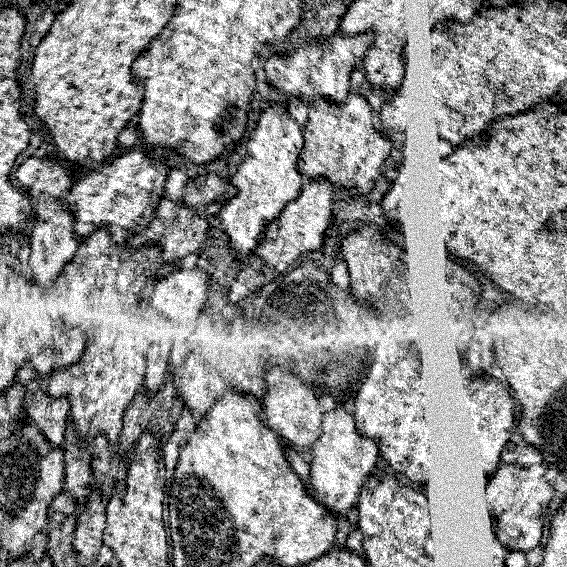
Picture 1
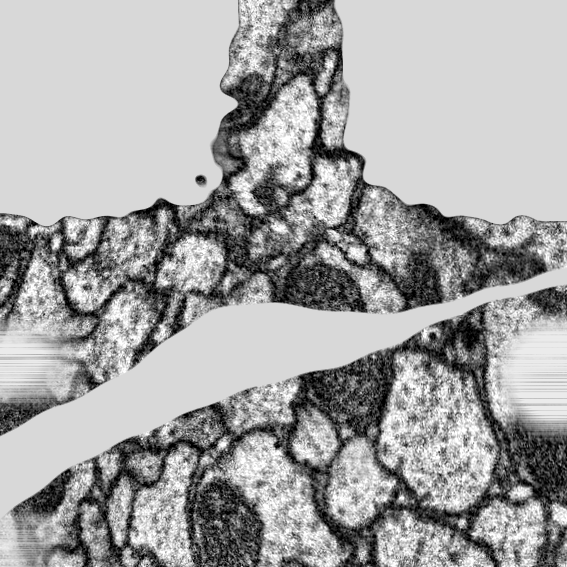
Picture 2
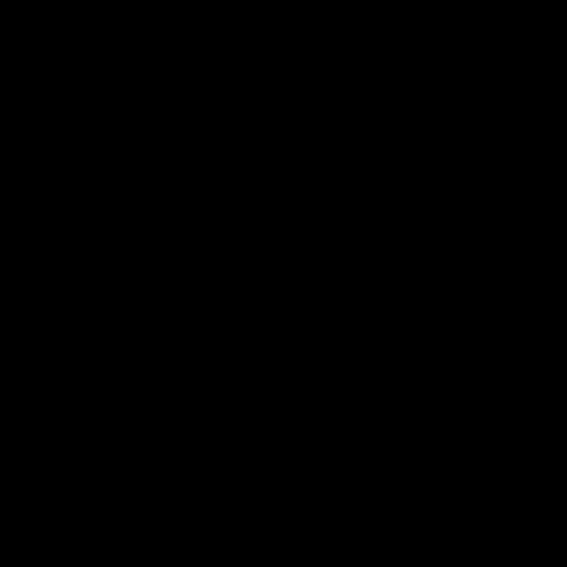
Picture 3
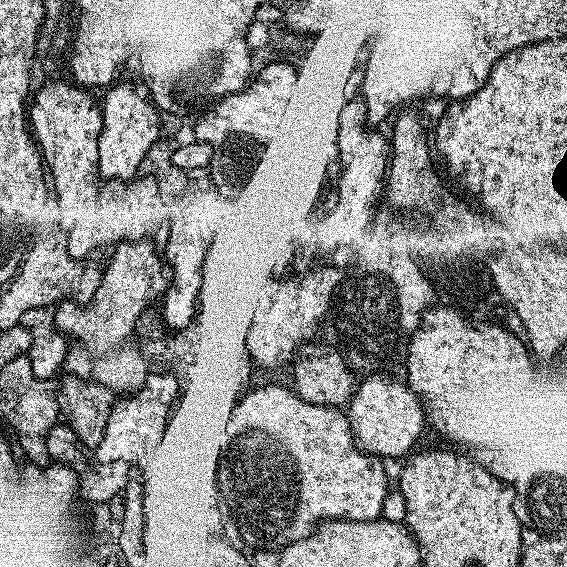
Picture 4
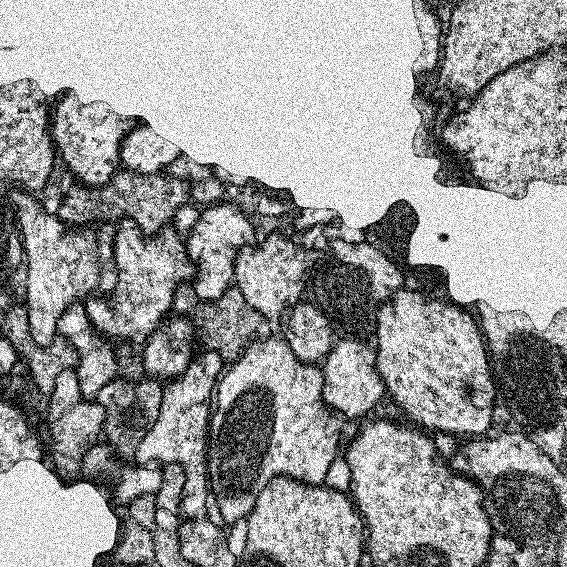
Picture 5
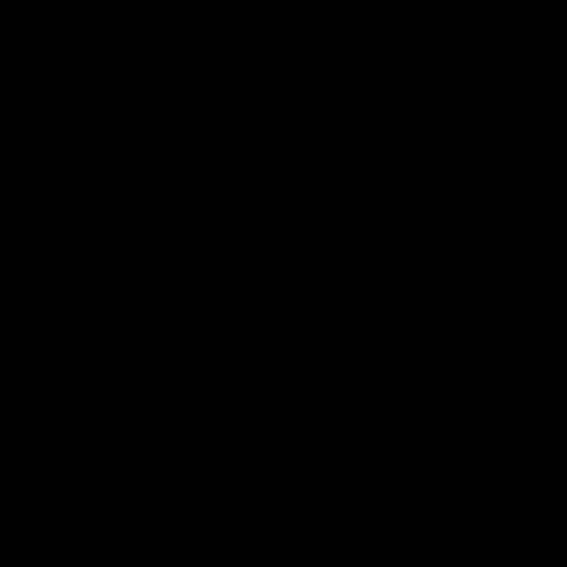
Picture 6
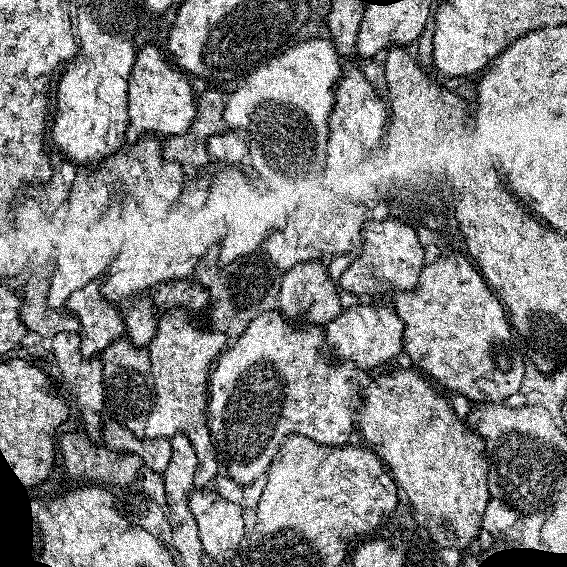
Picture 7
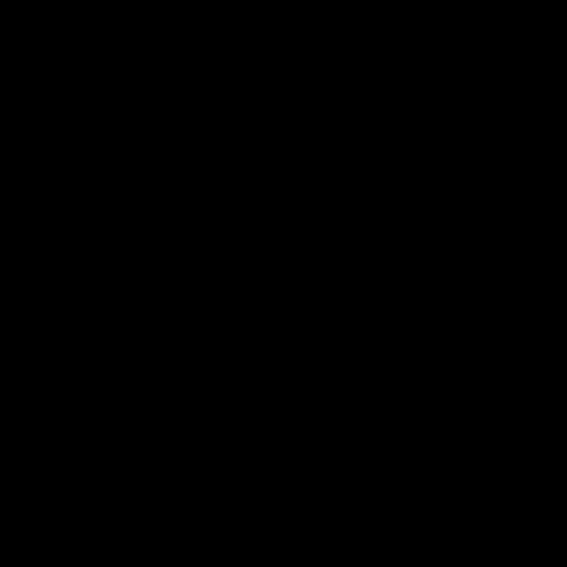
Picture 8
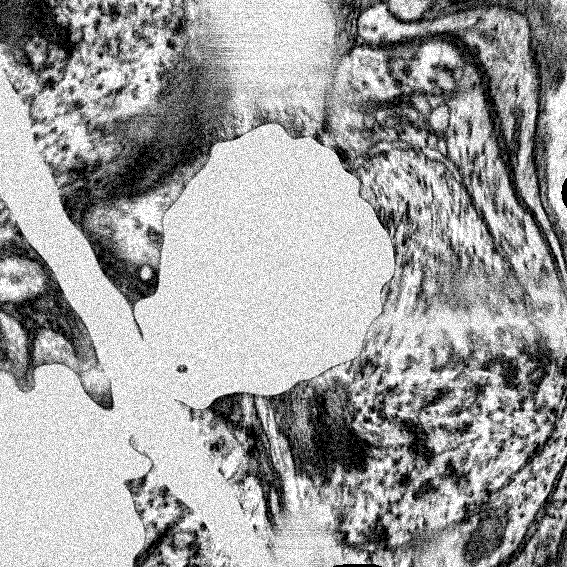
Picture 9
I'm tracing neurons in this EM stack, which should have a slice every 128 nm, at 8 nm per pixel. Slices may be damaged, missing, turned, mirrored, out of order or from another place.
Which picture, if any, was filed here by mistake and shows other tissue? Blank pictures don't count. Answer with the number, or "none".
9

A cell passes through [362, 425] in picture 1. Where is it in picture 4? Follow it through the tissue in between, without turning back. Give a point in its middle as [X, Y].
[475, 374]

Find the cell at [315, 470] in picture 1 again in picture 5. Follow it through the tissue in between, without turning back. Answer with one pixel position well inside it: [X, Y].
[351, 381]

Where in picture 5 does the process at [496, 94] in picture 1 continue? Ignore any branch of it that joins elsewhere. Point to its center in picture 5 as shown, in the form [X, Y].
[491, 27]

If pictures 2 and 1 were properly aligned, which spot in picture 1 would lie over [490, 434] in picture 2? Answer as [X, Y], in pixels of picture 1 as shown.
[507, 407]

